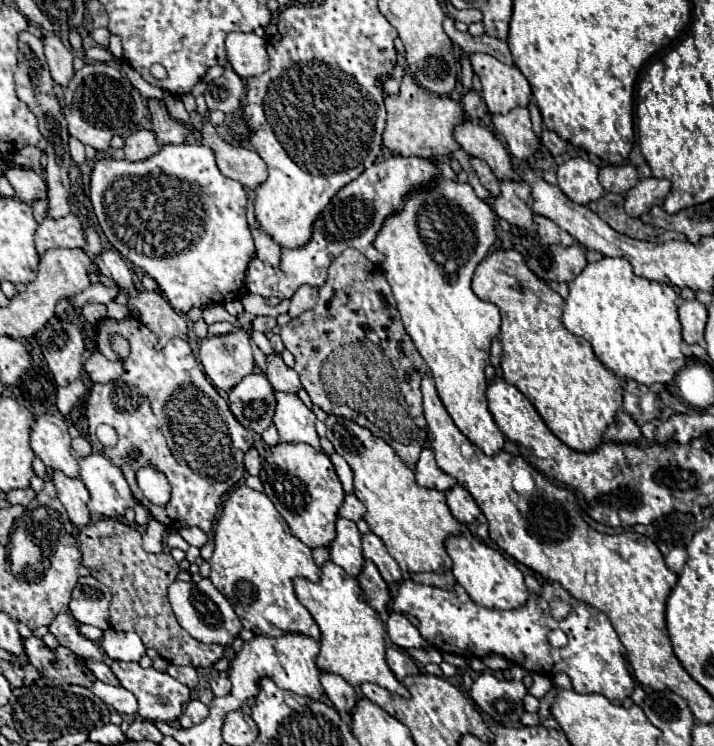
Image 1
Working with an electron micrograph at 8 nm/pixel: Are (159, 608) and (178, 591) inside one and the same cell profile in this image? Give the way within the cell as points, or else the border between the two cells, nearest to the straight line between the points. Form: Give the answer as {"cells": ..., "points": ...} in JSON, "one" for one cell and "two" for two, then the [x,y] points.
{"cells":"two","points":[[180,578],[176,579],[168,589],[168,599],[177,622],[199,642],[222,644],[228,649]]}

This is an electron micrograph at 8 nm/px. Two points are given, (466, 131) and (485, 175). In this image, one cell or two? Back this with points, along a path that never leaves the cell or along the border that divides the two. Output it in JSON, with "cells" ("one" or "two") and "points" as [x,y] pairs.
{"cells":"two","points":[[470,156],[482,158],[489,165],[489,168],[491,168],[493,174],[500,181]]}

